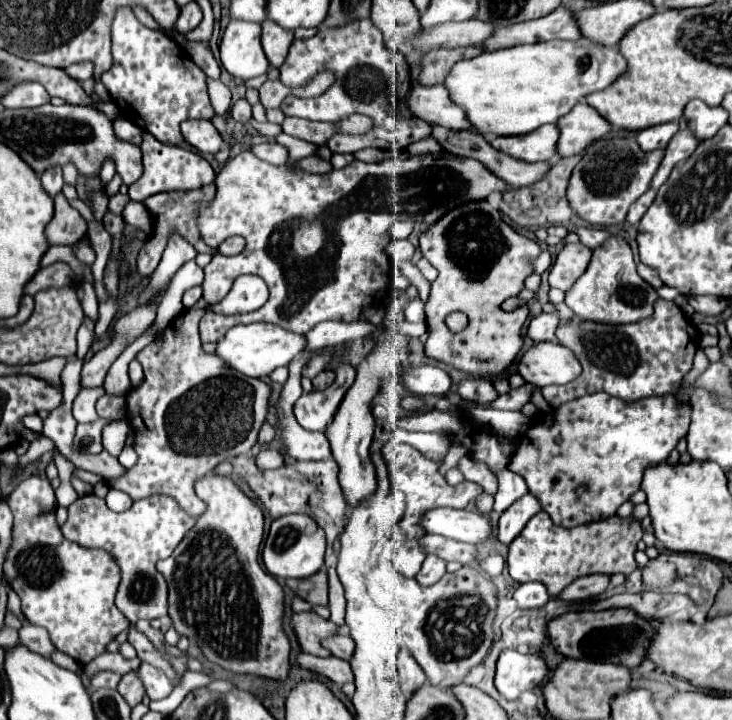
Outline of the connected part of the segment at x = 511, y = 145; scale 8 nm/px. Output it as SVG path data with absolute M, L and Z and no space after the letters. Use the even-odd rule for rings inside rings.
M543 125L527 135L517 137L495 137L491 141L491 147L495 147L501 153L507 153L515 159L533 163L533 161L547 161L555 159L555 143L559 139L559 131L555 125Z

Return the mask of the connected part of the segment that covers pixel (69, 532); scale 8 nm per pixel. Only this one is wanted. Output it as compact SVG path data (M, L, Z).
M89 493L79 497L67 507L67 521L61 525L65 539L83 545L109 551L121 567L121 585L117 591L117 609L135 625L139 619L157 619L167 615L167 583L155 569L159 559L165 559L181 543L187 529L195 519L179 511L175 499L167 495L153 495L139 499L131 509L115 513L107 507L105 499Z

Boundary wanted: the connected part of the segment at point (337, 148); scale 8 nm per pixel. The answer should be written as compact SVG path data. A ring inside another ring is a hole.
M357 19L343 27L319 27L317 33L309 39L295 39L291 43L289 55L285 63L279 67L281 83L287 87L297 87L309 83L315 73L323 69L331 69L337 75L335 85L331 85L323 95L315 99L299 99L295 95L287 95L281 103L281 111L291 117L303 117L309 121L343 121L353 113L367 115L375 121L375 125L363 135L339 135L335 133L327 145L333 153L355 153L365 147L399 147L405 149L411 141L421 141L431 135L429 123L419 123L419 119L401 111L393 113L387 107L387 99L395 93L407 93L409 89L409 75L399 75L397 67L393 65L391 51L387 51L384 42L390 37L385 37L371 19ZM407 119L409 123L403 123Z

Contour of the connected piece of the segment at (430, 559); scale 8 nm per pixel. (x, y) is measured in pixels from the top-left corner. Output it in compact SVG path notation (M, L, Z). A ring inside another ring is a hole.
M433 553L427 555L427 559L423 561L421 571L415 575L417 583L419 585L431 585L431 583L439 581L443 577L443 573L445 573L445 565L447 565L447 561L443 561L441 557L437 557Z

